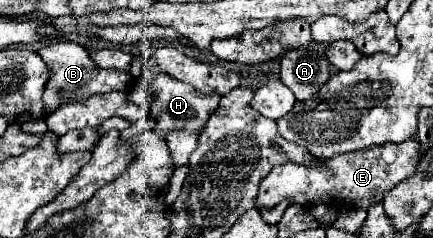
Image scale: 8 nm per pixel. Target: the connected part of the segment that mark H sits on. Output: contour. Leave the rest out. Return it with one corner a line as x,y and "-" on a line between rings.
156,73
154,79
152,79
152,85
150,85
150,91
152,91
152,105
150,105
150,111
156,119
156,131
164,137
166,131
170,131
172,127
182,127
182,129
188,129
188,131
194,131
198,133
198,129
208,121
208,117
214,113
214,109
218,107
218,101
220,97
218,95
212,95
212,97
204,97
200,91
196,91
194,87
182,83
182,81
176,81
176,79
170,79
168,75
162,75
162,73

